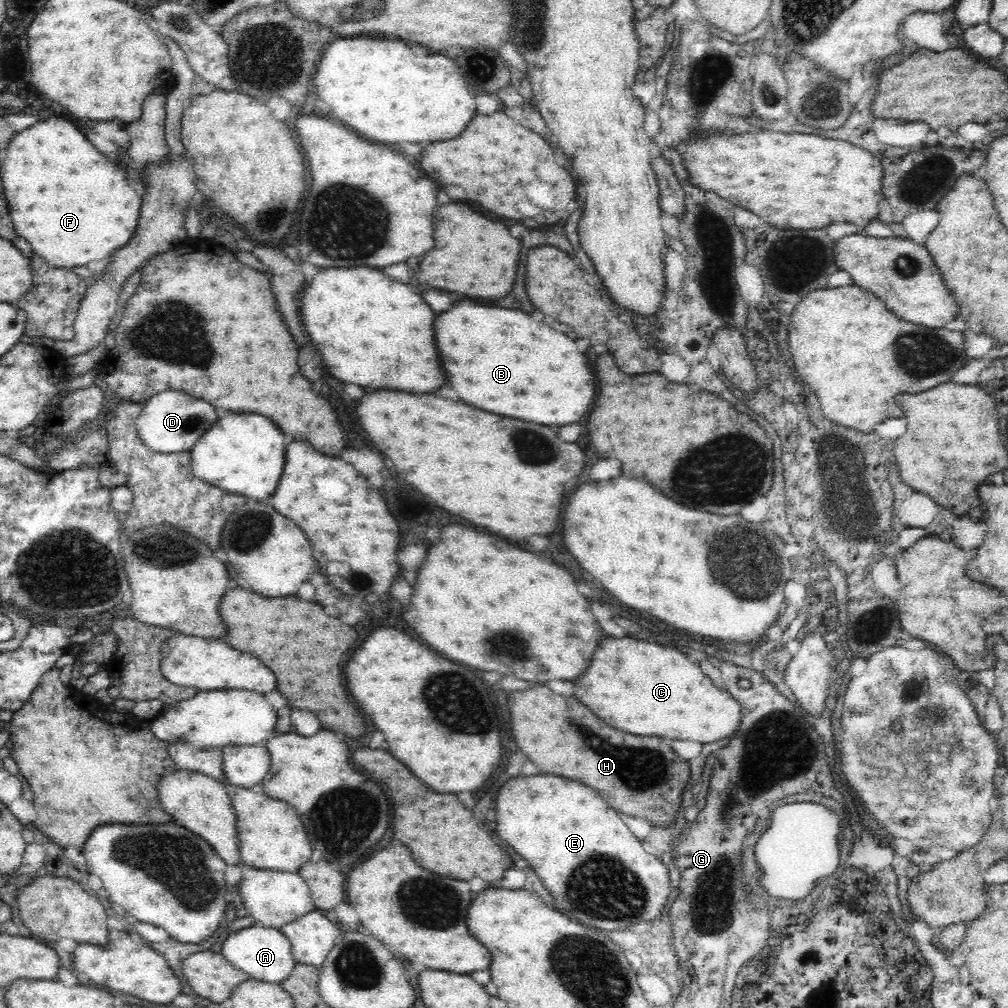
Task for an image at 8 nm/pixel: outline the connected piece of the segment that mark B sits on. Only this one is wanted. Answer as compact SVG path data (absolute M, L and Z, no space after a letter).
M458 302L434 320L436 350L442 368L462 402L544 426L564 426L584 418L594 402L596 380L576 344L510 308Z

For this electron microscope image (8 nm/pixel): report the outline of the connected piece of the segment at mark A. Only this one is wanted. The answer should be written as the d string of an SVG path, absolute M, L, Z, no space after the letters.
M247 927L230 934L222 950L218 950L222 957L234 968L248 975L248 978L268 983L281 983L290 976L295 960L290 954L290 941L278 929L268 927Z

